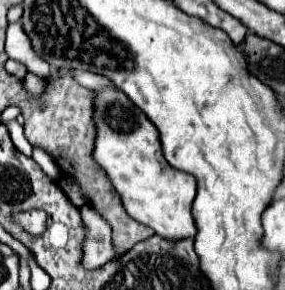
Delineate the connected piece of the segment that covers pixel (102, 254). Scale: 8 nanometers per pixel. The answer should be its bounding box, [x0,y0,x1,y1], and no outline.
[81,205,117,269]

